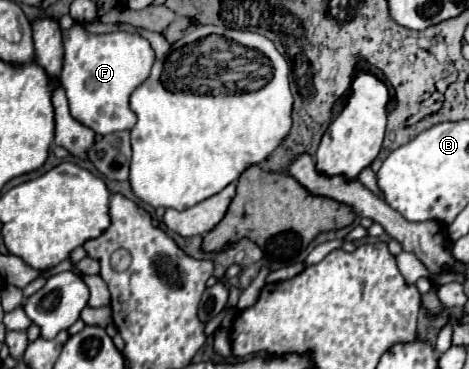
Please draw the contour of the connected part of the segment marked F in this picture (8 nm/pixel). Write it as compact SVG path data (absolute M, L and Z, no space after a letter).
M75 23L63 39L65 57L61 83L69 99L73 119L93 129L97 135L133 129L137 115L129 107L129 97L141 85L155 63L155 53L147 39L129 31L113 31L105 35L91 35Z

